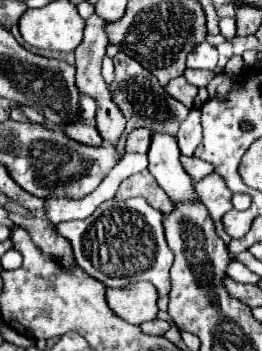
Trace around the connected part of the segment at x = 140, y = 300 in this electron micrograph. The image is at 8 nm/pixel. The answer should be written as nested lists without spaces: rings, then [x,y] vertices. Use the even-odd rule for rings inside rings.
[[[138,281],[122,289],[108,289],[106,299],[110,309],[132,325],[142,325],[158,315],[158,291],[148,281]]]

